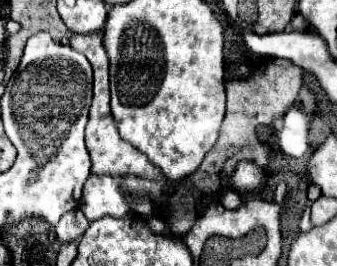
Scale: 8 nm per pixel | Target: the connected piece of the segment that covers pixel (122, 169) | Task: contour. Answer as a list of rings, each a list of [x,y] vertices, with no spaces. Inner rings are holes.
[[[96,32],[94,36],[74,36],[70,38],[70,46],[78,52],[82,52],[88,62],[92,64],[94,70],[94,98],[90,106],[90,116],[86,124],[86,148],[90,154],[90,172],[96,176],[112,176],[112,178],[124,178],[124,176],[134,176],[140,180],[150,180],[150,182],[160,182],[166,180],[162,170],[156,164],[150,164],[148,156],[142,154],[138,148],[134,148],[130,142],[122,140],[116,128],[116,120],[110,112],[110,90],[108,90],[108,56],[102,46],[102,32]]]

